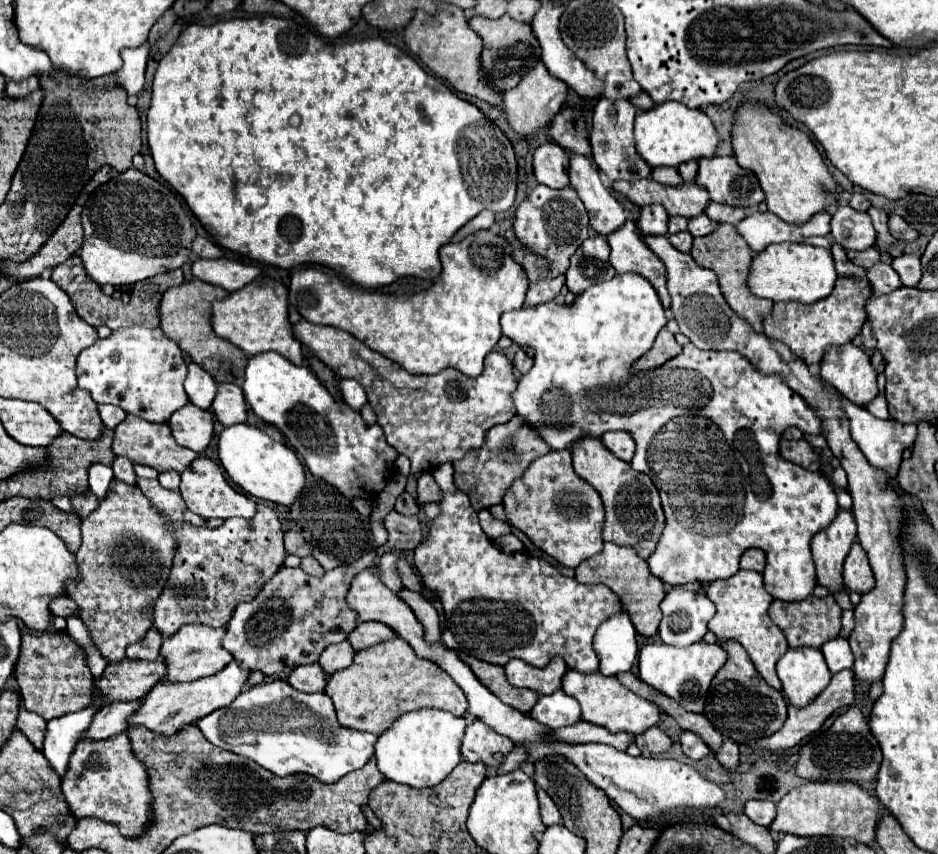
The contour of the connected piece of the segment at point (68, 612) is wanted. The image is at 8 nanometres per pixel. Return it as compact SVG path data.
M58 597L58 599L54 599L52 603L52 613L54 615L60 615L60 617L80 617L80 609L76 607L76 603L70 599L70 597Z

